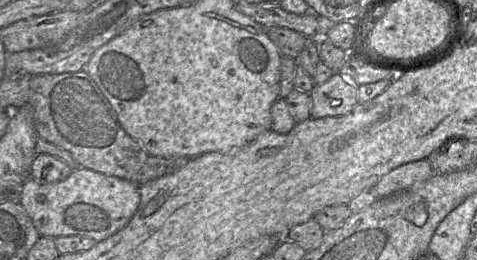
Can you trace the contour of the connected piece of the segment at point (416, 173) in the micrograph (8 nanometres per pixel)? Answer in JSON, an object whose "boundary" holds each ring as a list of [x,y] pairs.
{"boundary":[[[427,159],[401,165],[384,175],[376,184],[379,198],[386,198],[428,180],[436,174]]]}

